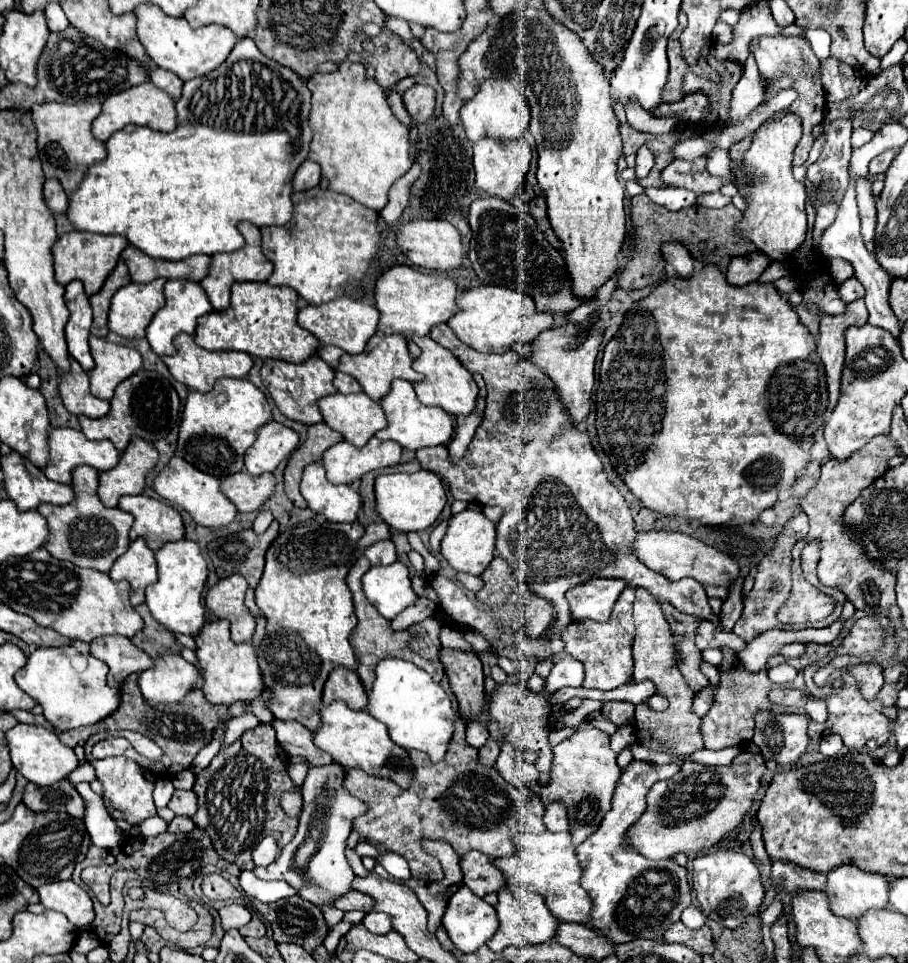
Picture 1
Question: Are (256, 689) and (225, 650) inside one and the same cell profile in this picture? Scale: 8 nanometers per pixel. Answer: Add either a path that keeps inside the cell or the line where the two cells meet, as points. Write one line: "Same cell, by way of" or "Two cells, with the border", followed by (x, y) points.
Same cell, by way of (237, 671)

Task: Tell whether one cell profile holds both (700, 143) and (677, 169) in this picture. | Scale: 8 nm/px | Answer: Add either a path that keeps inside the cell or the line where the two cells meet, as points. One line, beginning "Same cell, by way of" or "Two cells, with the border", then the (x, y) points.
Two cells, with the border (675, 159), (684, 159), (687, 161), (692, 161), (695, 160), (697, 157), (706, 156)

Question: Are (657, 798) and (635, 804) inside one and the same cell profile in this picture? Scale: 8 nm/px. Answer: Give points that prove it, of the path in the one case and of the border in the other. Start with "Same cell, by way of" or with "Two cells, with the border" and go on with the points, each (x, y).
Two cells, with the border (648, 858), (626, 846), (624, 840), (627, 831), (646, 811), (646, 796), (650, 788), (656, 782), (673, 778), (674, 774), (678, 773), (678, 766)

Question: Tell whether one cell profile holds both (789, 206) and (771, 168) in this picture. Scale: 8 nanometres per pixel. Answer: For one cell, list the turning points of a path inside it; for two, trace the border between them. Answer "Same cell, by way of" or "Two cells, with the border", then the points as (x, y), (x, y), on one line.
Same cell, by way of (780, 187)

